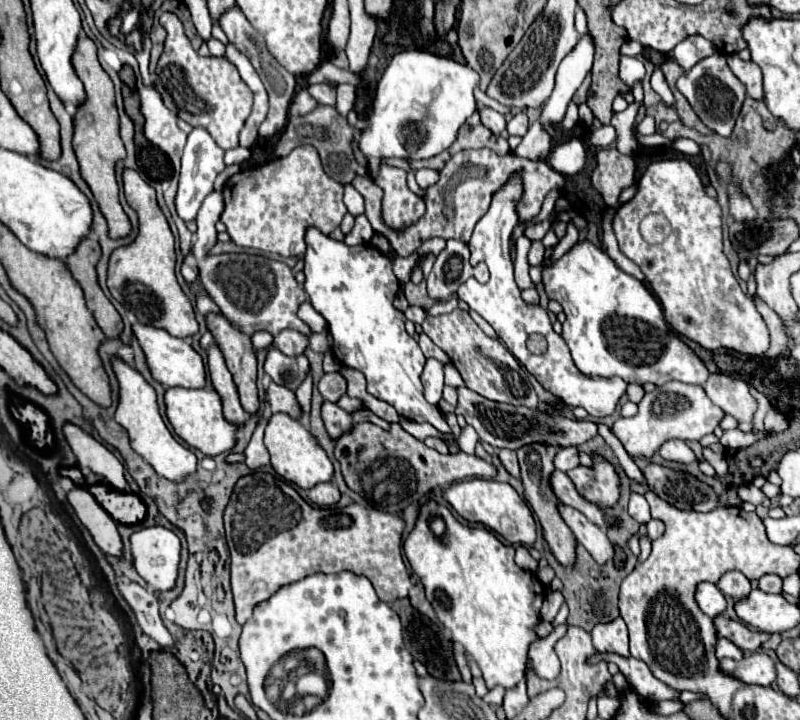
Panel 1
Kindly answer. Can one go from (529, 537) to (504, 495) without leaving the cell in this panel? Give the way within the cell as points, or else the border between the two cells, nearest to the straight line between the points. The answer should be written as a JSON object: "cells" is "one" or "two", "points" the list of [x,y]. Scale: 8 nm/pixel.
{"cells":"one","points":[[519,514]]}

